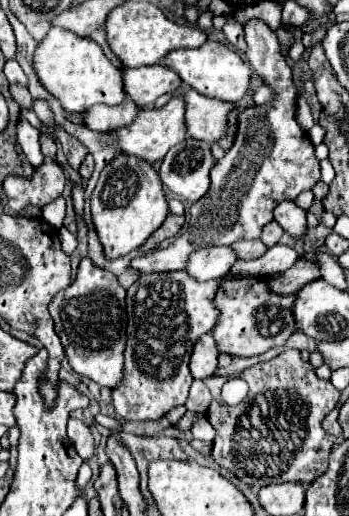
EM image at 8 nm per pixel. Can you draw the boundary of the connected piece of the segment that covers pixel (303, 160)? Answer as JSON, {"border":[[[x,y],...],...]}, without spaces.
{"border":[[[249,21],[245,25],[247,61],[251,69],[269,85],[275,97],[263,105],[247,107],[237,115],[237,133],[231,149],[223,159],[213,165],[211,187],[191,207],[189,235],[179,235],[173,245],[163,251],[151,251],[135,257],[131,267],[141,273],[177,271],[187,263],[189,253],[197,247],[231,245],[237,239],[257,239],[261,229],[273,221],[273,209],[281,201],[293,201],[299,193],[313,189],[319,181],[319,161],[313,151],[309,135],[299,127],[295,119],[297,93],[289,65],[281,55],[277,35],[263,21]]]}

